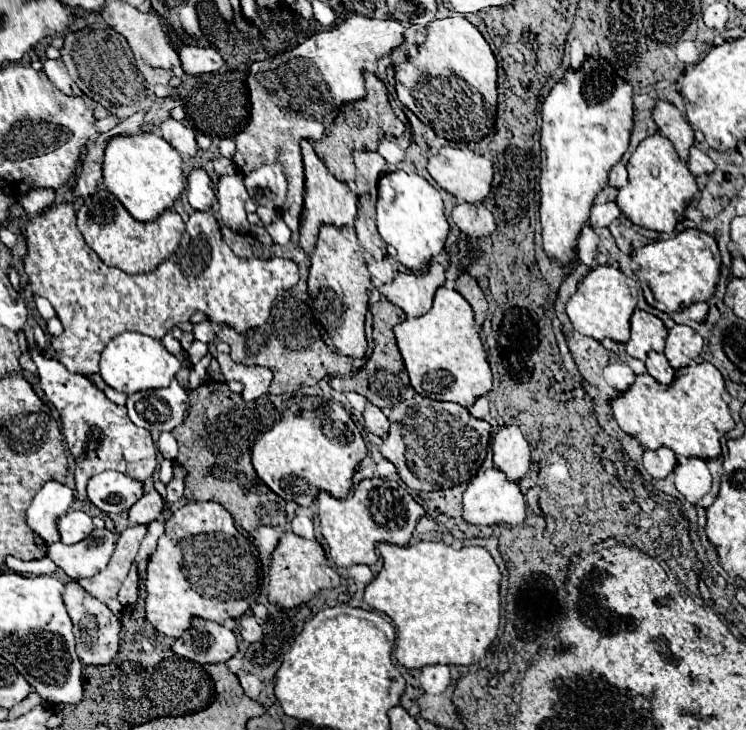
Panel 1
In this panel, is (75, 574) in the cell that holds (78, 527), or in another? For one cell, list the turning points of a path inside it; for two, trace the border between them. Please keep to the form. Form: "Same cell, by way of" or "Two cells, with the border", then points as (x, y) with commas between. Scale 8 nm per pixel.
Two cells, with the border (60, 541), (67, 545), (77, 544), (78, 542), (84, 540), (84, 538), (90, 536), (90, 534), (96, 528)

